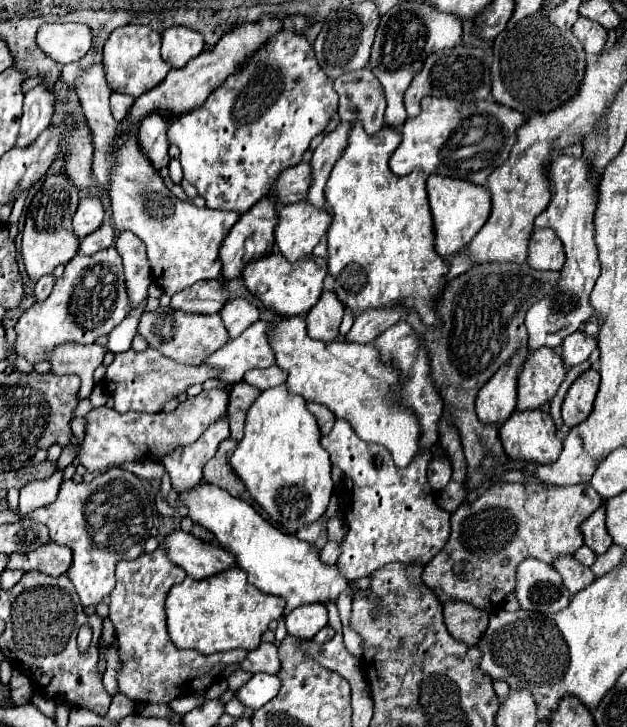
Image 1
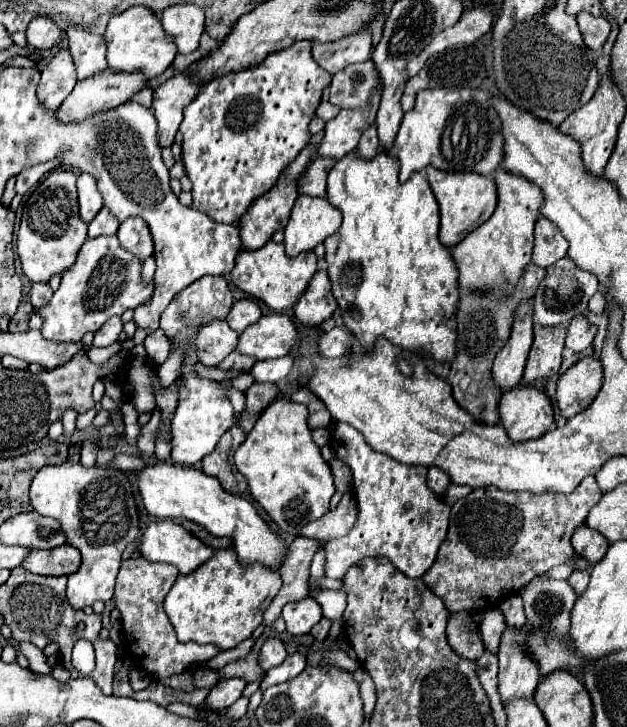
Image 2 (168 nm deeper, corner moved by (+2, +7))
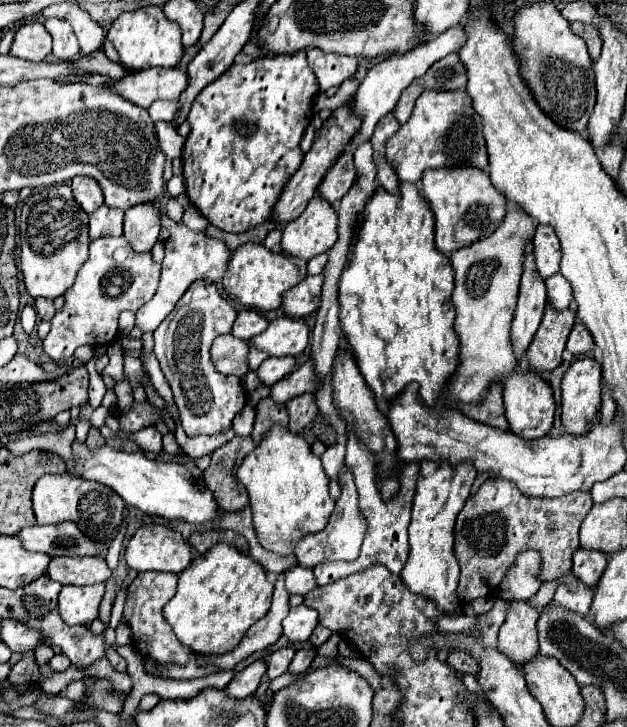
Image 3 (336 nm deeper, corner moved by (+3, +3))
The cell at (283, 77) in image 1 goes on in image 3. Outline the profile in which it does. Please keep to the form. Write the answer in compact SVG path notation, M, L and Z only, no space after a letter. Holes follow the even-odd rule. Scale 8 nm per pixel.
M305 50L293 56L263 56L249 64L233 64L221 78L199 92L187 116L191 134L187 136L181 160L187 196L213 226L239 234L269 218L283 186L301 166L303 152L299 142L307 124L313 120L313 100L317 92L319 82L307 64Z

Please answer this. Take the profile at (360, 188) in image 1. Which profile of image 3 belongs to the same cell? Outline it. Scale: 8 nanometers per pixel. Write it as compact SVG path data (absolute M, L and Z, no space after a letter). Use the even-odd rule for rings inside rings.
M401 182L399 184L399 192L391 194L387 190L383 190L381 186L371 194L371 198L367 200L367 204L363 206L363 210L357 214L359 216L359 234L357 234L357 242L355 248L349 254L347 266L343 268L343 274L339 278L339 322L343 328L345 338L349 340L351 352L357 360L357 366L367 382L367 386L375 392L377 398L383 400L393 400L395 394L401 392L401 388L405 388L409 382L417 382L419 384L419 394L423 398L423 402L435 404L439 398L439 392L445 384L445 380L451 376L451 372L455 372L457 364L459 364L459 336L455 332L453 320L455 320L455 308L451 304L451 294L455 288L455 276L453 276L453 268L449 262L449 256L441 254L435 248L435 218L431 212L431 206L427 206L427 200L421 196L419 188L411 182Z

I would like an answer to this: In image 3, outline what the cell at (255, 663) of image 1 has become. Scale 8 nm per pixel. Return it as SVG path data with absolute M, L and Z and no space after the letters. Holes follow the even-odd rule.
M281 648L277 652L271 654L269 662L267 662L267 676L273 680L277 676L281 676L287 670L287 664L291 662L291 656L295 654L293 648Z

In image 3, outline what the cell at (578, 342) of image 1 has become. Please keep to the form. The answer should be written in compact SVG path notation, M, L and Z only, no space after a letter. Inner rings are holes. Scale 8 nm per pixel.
M577 322L569 334L569 340L567 340L567 350L573 352L573 354L585 354L589 350L595 348L595 342L593 342L593 336L591 332L585 328L585 324Z

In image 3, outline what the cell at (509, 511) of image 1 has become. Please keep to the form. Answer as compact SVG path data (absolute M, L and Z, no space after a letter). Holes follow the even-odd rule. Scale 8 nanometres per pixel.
M489 478L475 496L469 496L463 510L457 516L455 522L455 558L461 566L461 578L457 588L457 602L461 606L471 604L477 598L497 598L499 584L505 580L507 570L515 566L515 560L519 552L535 550L541 554L541 566L537 578L541 582L545 580L557 580L559 576L567 574L571 570L571 554L579 548L579 526L587 512L593 506L593 498L589 492L573 492L563 498L527 498L519 496L519 490L515 484L507 480L495 480Z

